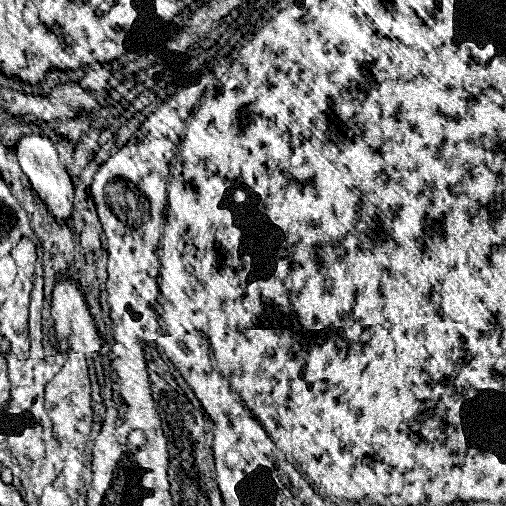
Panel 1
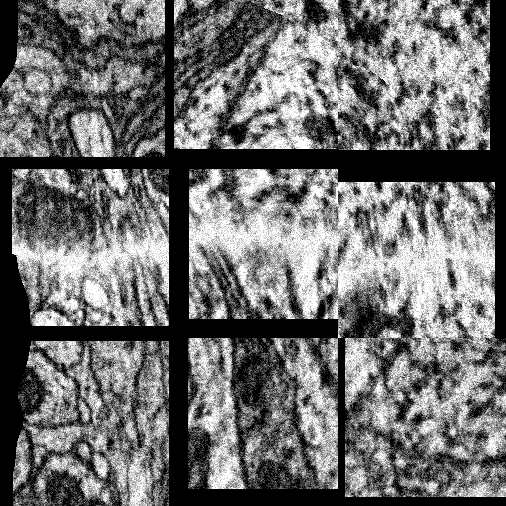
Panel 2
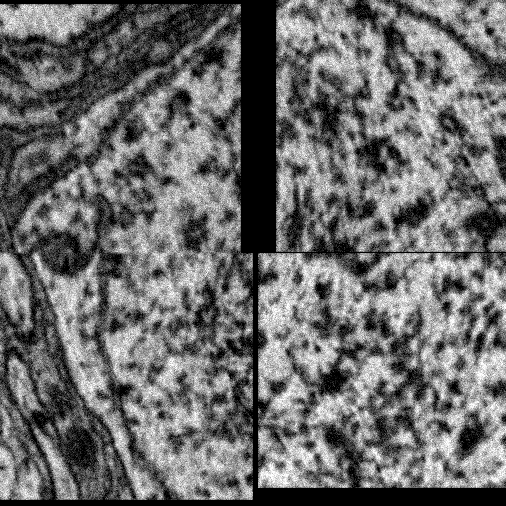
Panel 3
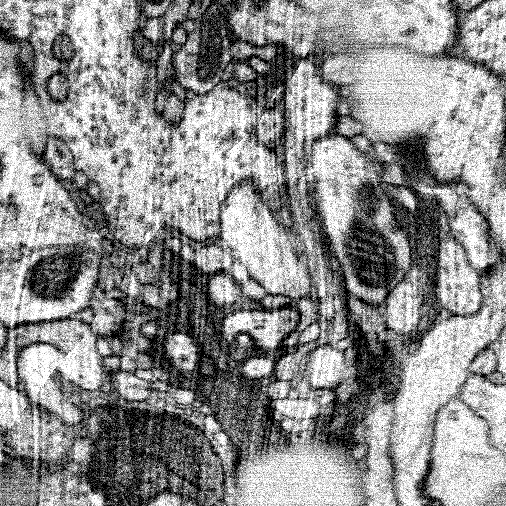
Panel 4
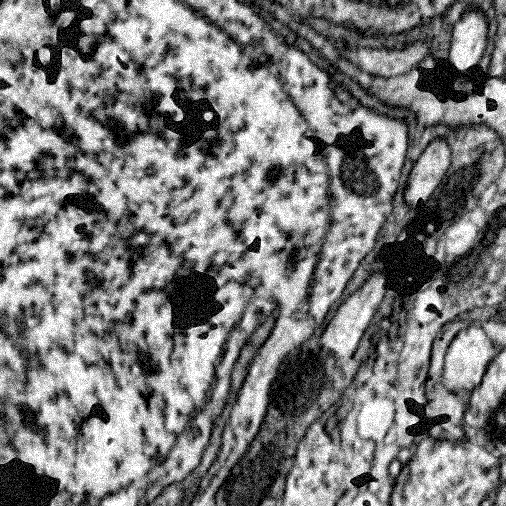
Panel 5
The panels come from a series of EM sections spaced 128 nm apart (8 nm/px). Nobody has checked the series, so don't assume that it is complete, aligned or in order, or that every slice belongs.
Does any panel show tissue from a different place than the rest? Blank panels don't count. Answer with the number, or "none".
4

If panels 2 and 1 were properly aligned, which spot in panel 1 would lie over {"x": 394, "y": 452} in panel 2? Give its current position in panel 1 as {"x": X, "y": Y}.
{"x": 315, "y": 497}

